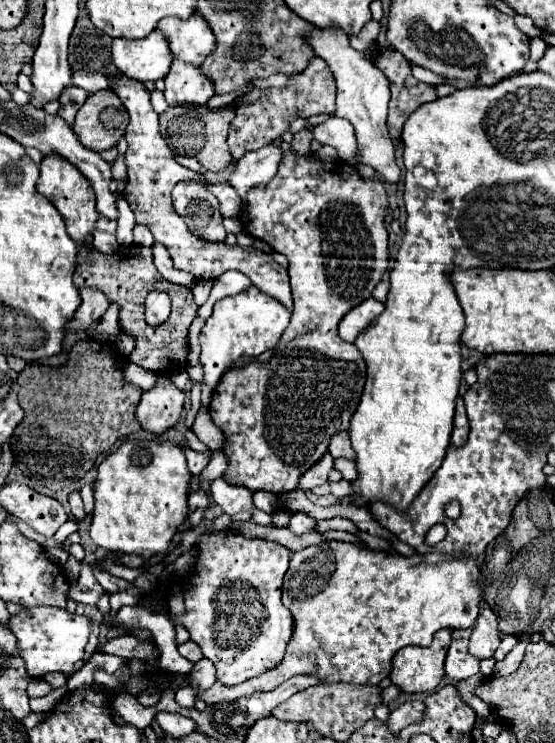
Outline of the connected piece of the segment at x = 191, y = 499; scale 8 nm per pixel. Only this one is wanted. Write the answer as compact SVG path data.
M199 490L195 493L191 493L188 496L188 515L189 517L196 509L200 507L209 507L210 501L208 495L203 492L202 490Z

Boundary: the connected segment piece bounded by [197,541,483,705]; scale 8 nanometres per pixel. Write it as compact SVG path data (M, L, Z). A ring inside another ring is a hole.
M325 541L321 545L311 545L311 547L305 547L297 553L291 555L291 561L289 561L289 569L285 573L285 581L283 581L283 605L293 613L293 621L295 621L295 627L293 627L293 637L287 645L287 651L285 651L285 657L283 657L283 663L277 665L275 669L263 673L261 677L255 677L255 679L249 679L237 687L223 687L221 683L215 683L211 689L203 691L201 695L197 695L199 699L203 699L207 705L213 705L213 703L219 703L219 701L235 701L239 697L245 697L245 695L253 695L253 693L259 693L259 691L273 691L277 685L281 685L283 681L287 681L289 677L293 675L317 675L321 681L325 683L333 683L333 681L345 681L345 683L353 683L353 685L377 685L379 681L387 679L389 673L391 673L391 657L401 649L401 647L407 647L407 645L429 645L431 639L433 639L433 633L439 631L439 629L469 629L471 623L475 623L475 615L479 615L479 603L483 601L483 591L481 587L477 585L481 577L481 569L477 567L477 559L473 557L449 557L449 559L441 559L439 563L427 563L425 559L421 559L421 555L411 555L411 557L403 557L403 555L397 555L397 553L387 553L387 551L373 551L361 543L347 543L347 541Z

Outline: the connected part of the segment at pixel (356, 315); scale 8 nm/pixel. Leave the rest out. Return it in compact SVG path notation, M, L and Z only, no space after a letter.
M373 297L365 299L361 305L353 307L353 309L341 319L341 323L339 323L339 337L341 337L343 341L347 341L347 343L353 343L355 337L357 337L375 317L379 317L383 311L385 311L385 307L383 307L381 301L377 301L377 299L373 299Z

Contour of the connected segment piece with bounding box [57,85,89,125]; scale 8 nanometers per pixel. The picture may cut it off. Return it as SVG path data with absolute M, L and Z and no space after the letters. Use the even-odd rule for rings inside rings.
M73 85L67 87L67 89L61 93L61 97L59 97L61 107L59 107L57 115L59 115L61 119L65 119L69 125L73 125L75 115L77 115L77 111L81 109L81 105L85 103L87 97L89 97L87 91L83 91L83 89L79 89L79 87L73 87Z

